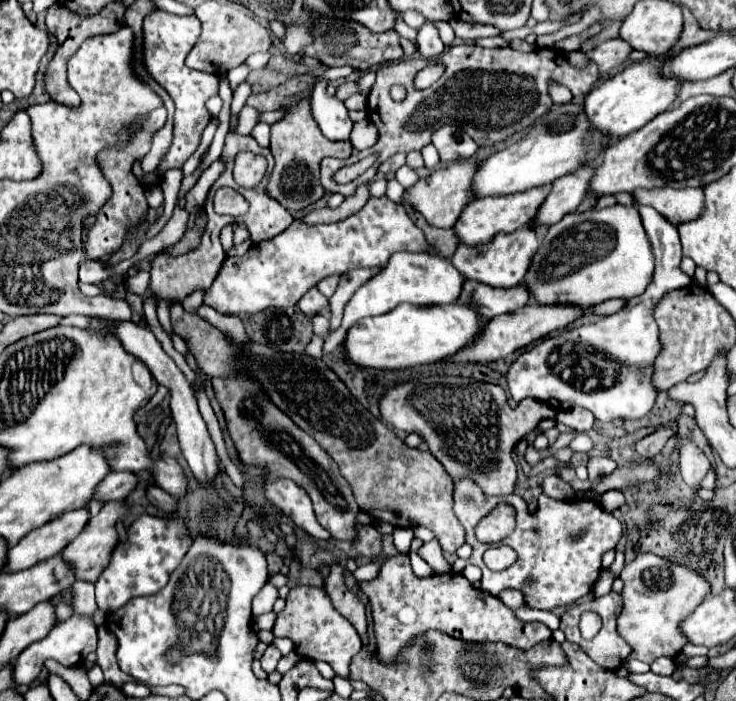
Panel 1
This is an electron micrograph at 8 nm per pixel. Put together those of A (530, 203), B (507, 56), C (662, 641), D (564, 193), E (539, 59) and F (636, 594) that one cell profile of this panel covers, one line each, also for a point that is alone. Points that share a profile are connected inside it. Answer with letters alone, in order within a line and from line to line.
A
B E
C F
D

